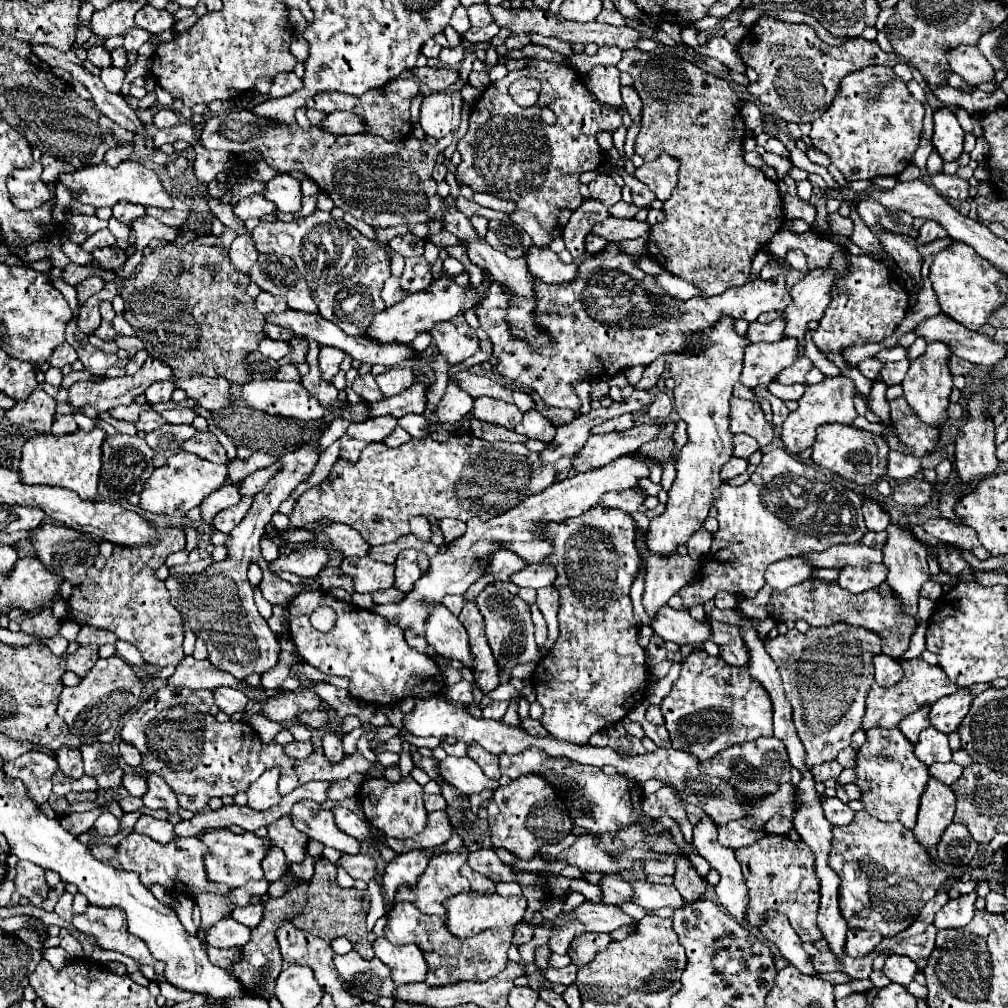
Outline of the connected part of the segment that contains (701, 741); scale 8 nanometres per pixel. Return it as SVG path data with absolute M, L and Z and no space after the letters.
M706 651L690 653L684 659L680 677L672 683L660 707L672 747L700 761L732 745L772 735L772 703L768 691L750 677L746 667L728 665L722 657L712 657Z

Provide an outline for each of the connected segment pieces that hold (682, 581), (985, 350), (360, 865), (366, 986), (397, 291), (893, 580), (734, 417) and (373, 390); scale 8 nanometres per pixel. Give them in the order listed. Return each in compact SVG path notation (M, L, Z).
M636 525L636 547L638 555L644 559L644 609L650 617L658 611L658 607L666 605L666 601L676 595L688 581L694 579L698 563L690 555L654 555L646 551L646 533L640 533Z
M938 313L918 323L914 333L916 337L922 337L926 343L932 341L946 343L954 355L976 365L992 367L1006 357L1006 345L998 345L990 337L968 331L966 327L946 317L944 313Z
M360 853L358 855L342 855L340 865L348 871L348 875L352 879L362 879L366 883L372 881L376 877L376 873L378 873L376 861L370 855L360 855Z
M356 951L346 955L334 955L334 967L346 983L350 983L350 993L358 999L376 1001L378 997L392 997L396 985L390 979L390 967L380 959L366 961Z
M391 276L384 284L381 297L386 308L390 308L400 302L404 298L403 290L400 287L400 278Z
M892 523L888 529L888 539L882 549L884 553L884 565L888 567L886 581L898 595L898 599L904 605L904 611L908 615L918 617L918 589L928 581L928 563L926 563L926 547L914 537L910 529L902 529L896 523Z
M732 397L730 401L730 431L732 433L746 433L758 441L760 447L768 445L774 437L772 425L766 421L762 407L756 401L746 401Z
M372 373L358 375L358 377L354 379L354 383L352 383L352 389L354 389L358 395L362 395L368 403L378 403L378 401L384 399L384 395L382 395L382 391L378 389Z

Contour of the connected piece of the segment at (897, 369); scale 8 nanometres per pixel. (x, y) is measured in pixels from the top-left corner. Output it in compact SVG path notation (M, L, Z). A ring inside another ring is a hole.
M906 359L896 361L896 363L886 363L886 365L884 365L884 369L880 371L882 381L884 381L886 385L902 383L902 379L904 379L904 375L906 375L906 371L908 371L908 365L910 365L910 363L908 363Z

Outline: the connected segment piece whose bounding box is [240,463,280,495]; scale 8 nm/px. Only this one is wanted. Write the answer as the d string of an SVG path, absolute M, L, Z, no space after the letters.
M280 463L270 465L270 467L266 467L266 469L258 469L254 475L248 475L248 477L240 483L242 495L256 495L258 491L262 491L264 483L266 483L270 477L274 477L278 471L280 471Z

